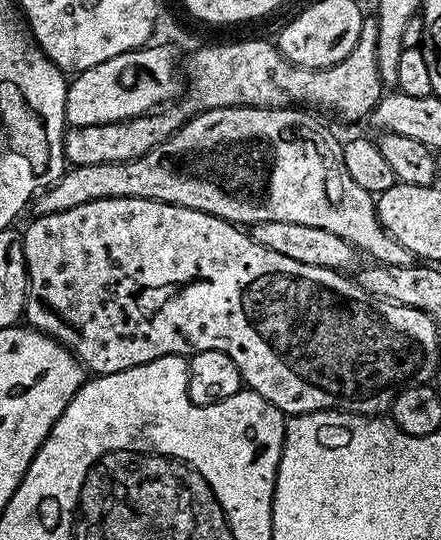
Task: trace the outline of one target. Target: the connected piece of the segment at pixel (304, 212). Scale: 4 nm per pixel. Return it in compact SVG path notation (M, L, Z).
M298 106L288 108L210 108L206 112L191 115L186 123L178 131L173 132L164 142L160 142L152 150L145 152L143 156L137 156L134 160L126 160L122 164L97 164L96 166L71 167L51 188L43 188L32 201L34 216L47 216L60 210L72 210L72 206L84 206L84 202L103 200L104 198L148 198L149 200L162 200L165 204L179 204L185 208L195 208L201 212L207 212L213 216L219 216L222 220L229 220L231 224L239 226L253 226L264 222L300 222L300 226L316 226L319 230L328 230L336 234L336 238L344 238L359 253L367 252L371 261L379 265L413 265L415 256L410 253L396 238L389 236L382 228L378 220L378 209L375 197L368 191L363 190L357 182L352 182L352 174L344 166L342 157L341 139L337 140L320 121L314 116L305 116L303 109Z

